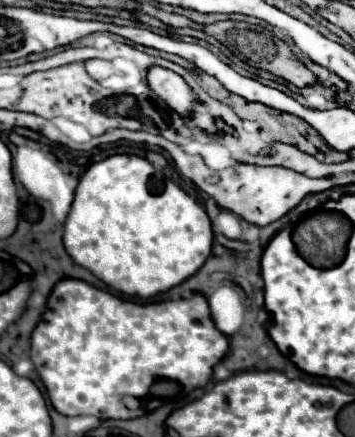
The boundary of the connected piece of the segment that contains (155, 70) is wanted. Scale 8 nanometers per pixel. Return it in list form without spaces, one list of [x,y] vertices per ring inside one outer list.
[[[152,66],[146,74],[146,80],[150,90],[170,108],[174,108],[178,114],[190,114],[196,96],[180,74],[160,66]]]

